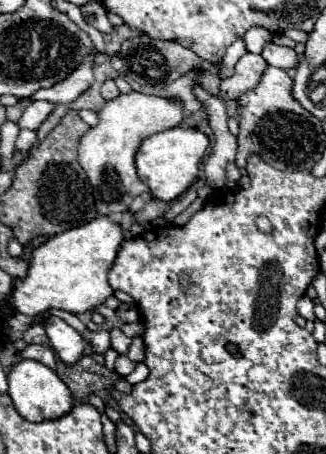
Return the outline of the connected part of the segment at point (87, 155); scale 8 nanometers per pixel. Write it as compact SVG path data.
M131 90L129 94L119 94L117 98L105 102L99 112L99 124L93 126L79 142L79 164L85 168L93 186L93 198L97 200L99 214L125 212L133 198L147 190L135 172L135 152L143 138L161 130L177 128L181 122L183 102L177 96L163 98Z

